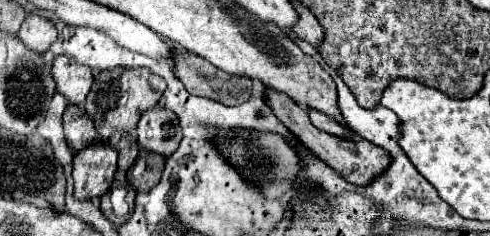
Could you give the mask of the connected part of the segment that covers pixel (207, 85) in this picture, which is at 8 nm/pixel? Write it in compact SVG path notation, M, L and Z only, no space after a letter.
M178 50L176 76L190 94L212 98L226 106L242 104L252 96L250 78L226 74L214 68L210 62L186 50Z

